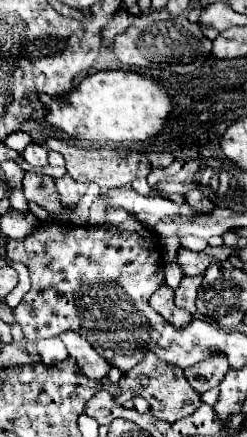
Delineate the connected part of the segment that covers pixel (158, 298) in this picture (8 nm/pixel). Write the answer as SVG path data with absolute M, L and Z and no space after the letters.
M163 284L163 286L159 286L157 288L157 292L149 298L149 302L151 302L151 306L161 314L161 316L165 316L169 322L173 322L173 326L185 326L185 324L189 324L191 320L193 320L193 316L187 312L187 310L181 310L179 306L175 306L175 302L173 302L173 290L167 286L167 284Z

